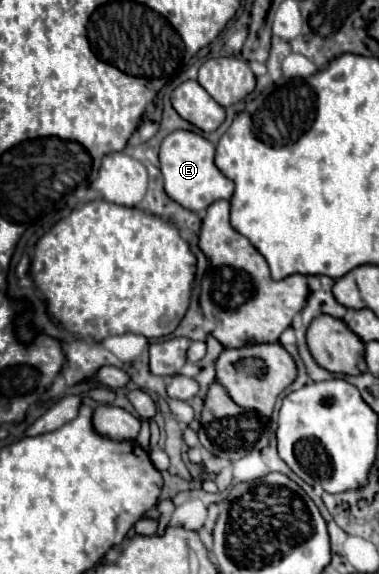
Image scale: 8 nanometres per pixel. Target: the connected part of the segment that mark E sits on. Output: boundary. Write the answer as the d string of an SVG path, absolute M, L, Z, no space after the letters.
M173 131L169 133L159 151L161 173L165 179L165 193L185 209L193 213L203 213L213 201L229 199L233 195L233 181L227 179L213 163L215 145L193 131Z

